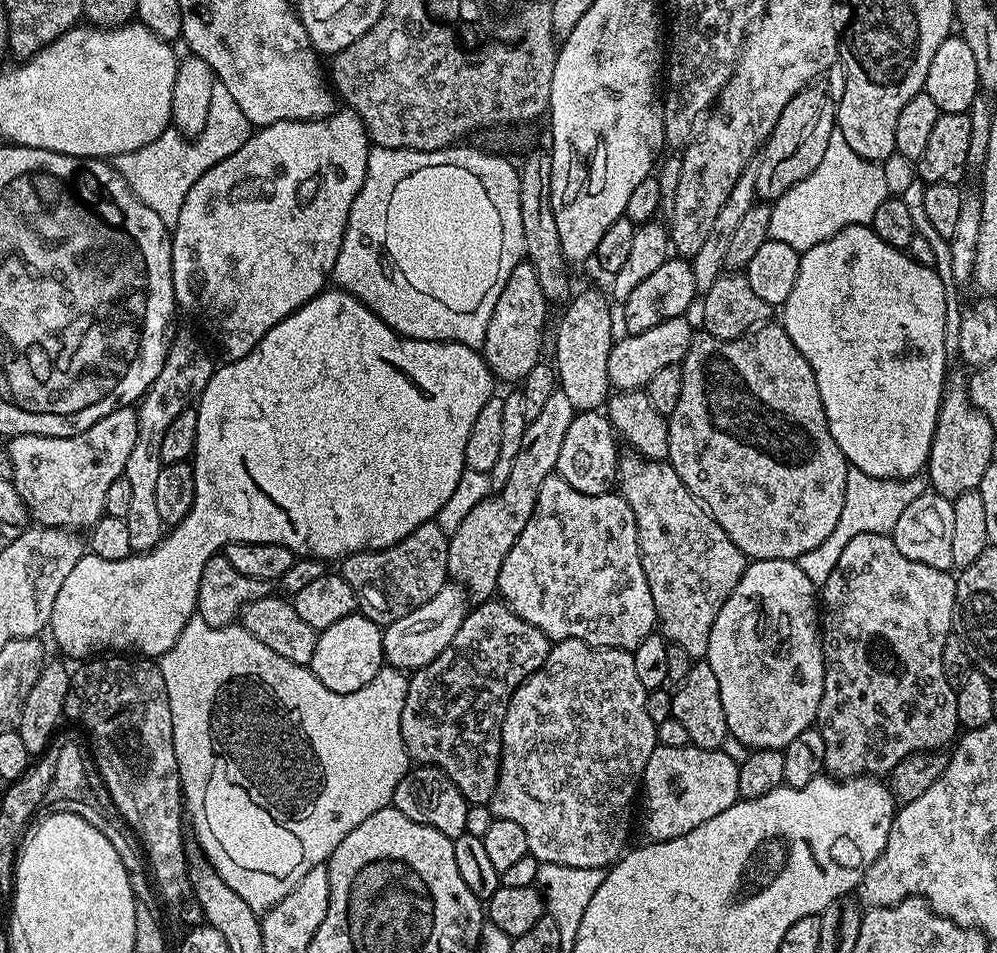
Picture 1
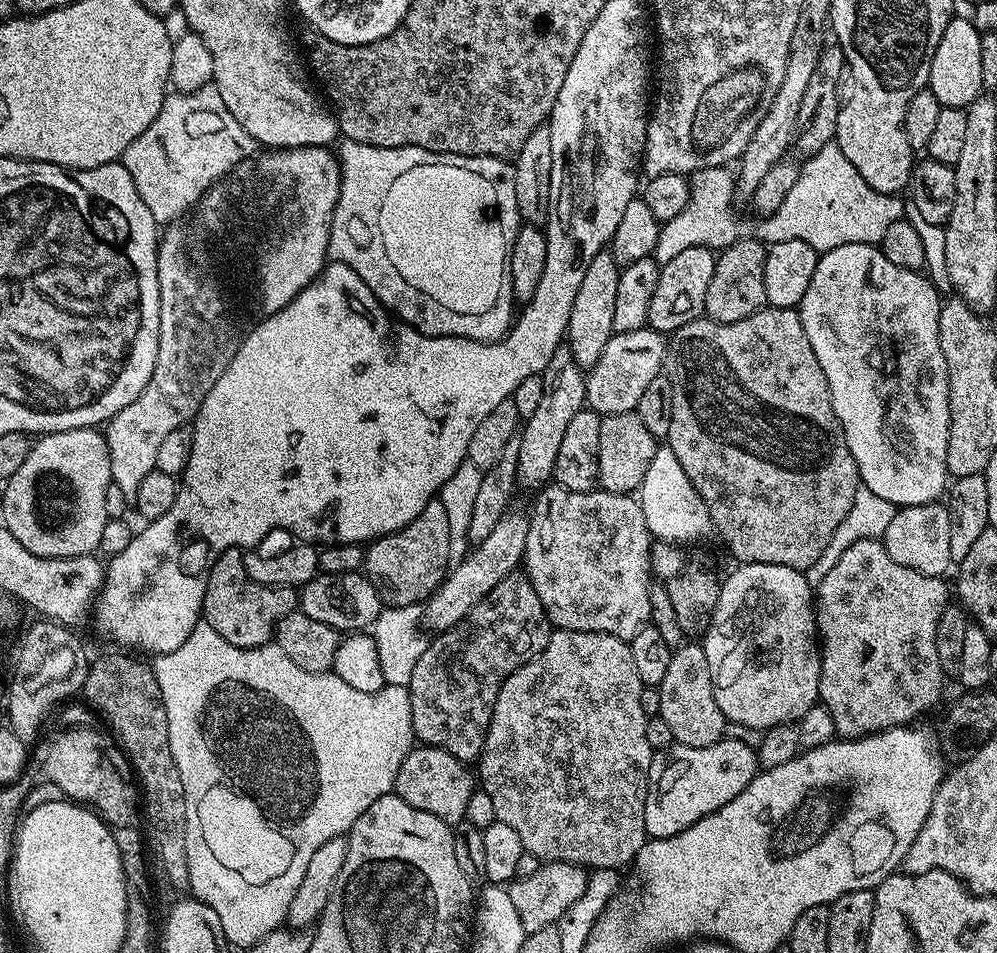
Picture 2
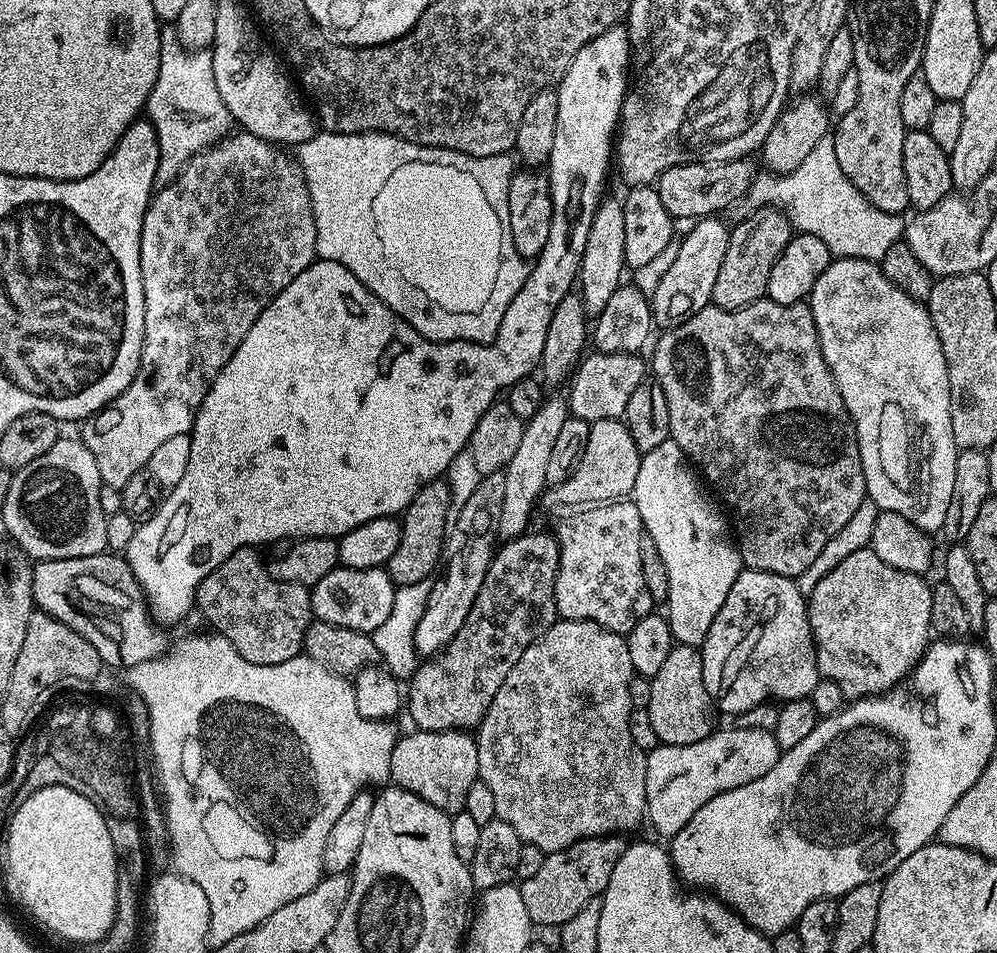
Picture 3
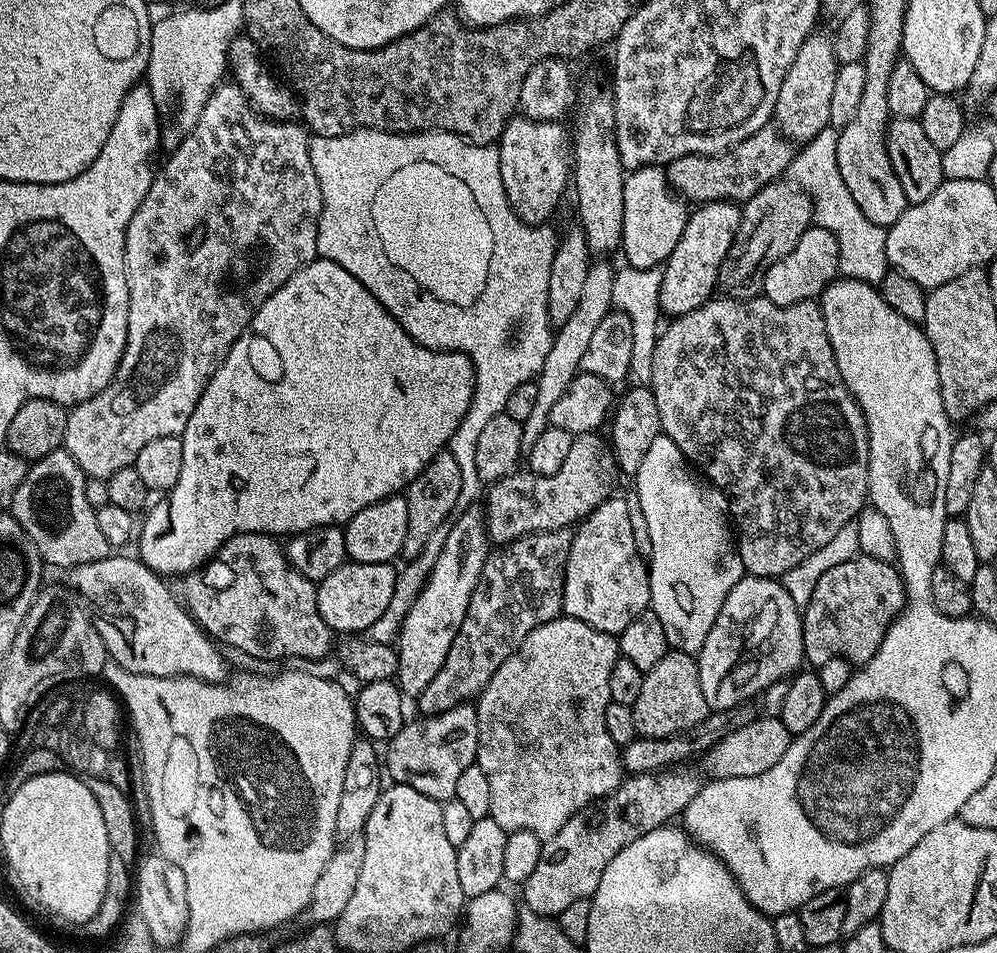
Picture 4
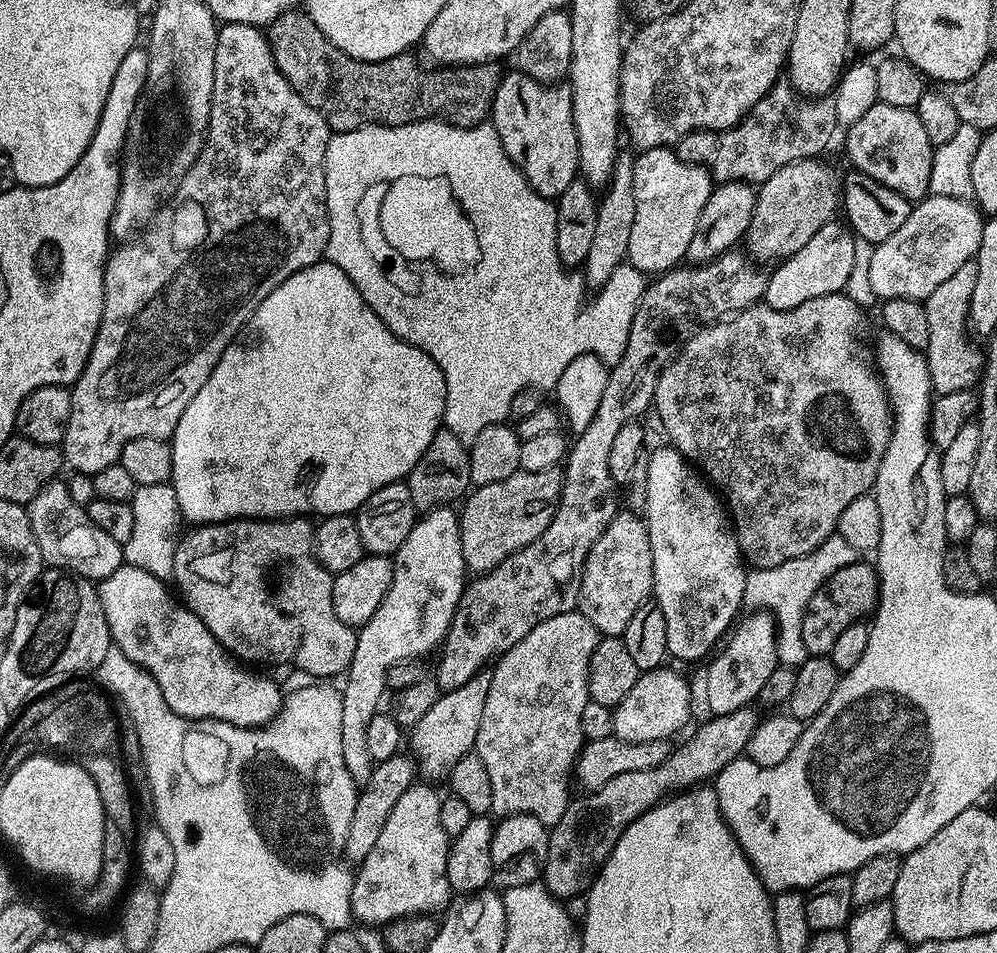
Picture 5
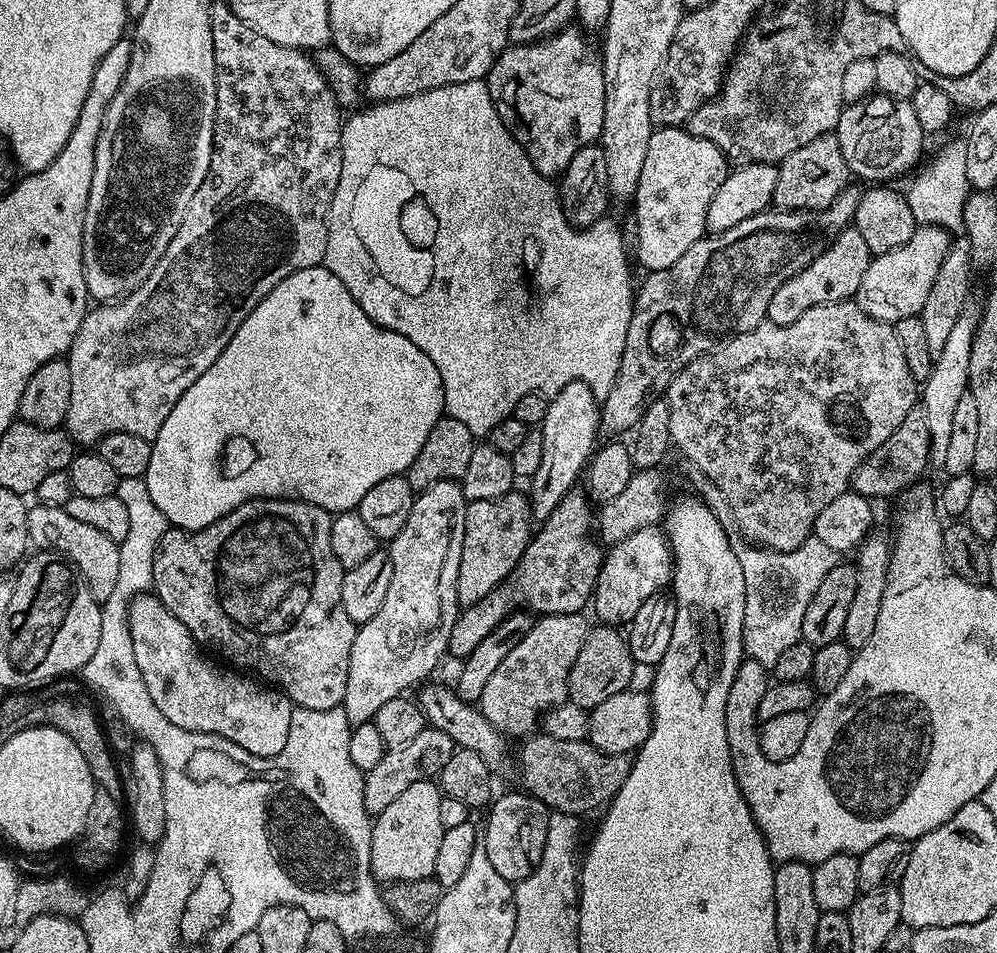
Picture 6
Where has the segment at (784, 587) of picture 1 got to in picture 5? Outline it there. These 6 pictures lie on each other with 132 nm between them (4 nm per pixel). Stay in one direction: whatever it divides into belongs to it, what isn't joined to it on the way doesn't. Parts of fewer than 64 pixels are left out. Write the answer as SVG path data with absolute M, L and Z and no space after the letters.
M759 610L746 616L733 627L728 642L725 641L722 652L706 674L704 694L711 715L725 716L753 703L759 697L763 683L778 666L775 620L767 612Z

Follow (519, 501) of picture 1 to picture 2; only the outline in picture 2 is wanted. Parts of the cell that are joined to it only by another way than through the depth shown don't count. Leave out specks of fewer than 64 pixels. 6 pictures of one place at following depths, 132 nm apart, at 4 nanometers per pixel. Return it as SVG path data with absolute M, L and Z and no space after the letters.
M567 346L554 350L550 362L546 362L546 370L542 373L542 398L534 414L523 421L519 429L520 449L518 450L518 470L516 479L531 490L547 485L554 476L554 462L558 458L558 449L566 434L568 423L574 419L574 414L585 411L588 395L586 394L585 369L574 362L574 354Z

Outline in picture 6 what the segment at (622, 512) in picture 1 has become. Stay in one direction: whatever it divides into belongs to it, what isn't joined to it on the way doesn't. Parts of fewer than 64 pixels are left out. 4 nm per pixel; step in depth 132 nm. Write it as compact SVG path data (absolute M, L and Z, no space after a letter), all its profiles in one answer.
M651 524L611 545L600 563L596 590L590 601L591 607L596 607L596 616L600 619L597 621L604 626L631 624L646 598L663 593L671 585L673 571L672 543L663 527Z

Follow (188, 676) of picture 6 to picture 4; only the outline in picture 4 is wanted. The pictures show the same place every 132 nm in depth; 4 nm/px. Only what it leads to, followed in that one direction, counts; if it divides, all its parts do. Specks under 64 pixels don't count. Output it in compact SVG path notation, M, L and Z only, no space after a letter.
M110 554L98 562L86 562L67 569L67 587L76 593L94 617L94 623L102 642L106 646L111 663L122 666L127 672L143 676L192 676L208 684L218 684L225 679L228 664L219 652L217 641L213 640L199 624L192 613L167 588L165 577L150 570L143 559L128 554Z

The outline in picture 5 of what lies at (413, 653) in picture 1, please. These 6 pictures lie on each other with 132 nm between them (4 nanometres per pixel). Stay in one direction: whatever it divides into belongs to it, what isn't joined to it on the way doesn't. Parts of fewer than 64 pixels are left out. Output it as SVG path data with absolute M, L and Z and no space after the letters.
M621 154L616 158L612 179L608 181L598 200L598 223L594 239L590 241L590 254L586 254L582 274L593 289L599 290L608 279L625 264L630 246L630 229L634 226L634 168L633 157Z

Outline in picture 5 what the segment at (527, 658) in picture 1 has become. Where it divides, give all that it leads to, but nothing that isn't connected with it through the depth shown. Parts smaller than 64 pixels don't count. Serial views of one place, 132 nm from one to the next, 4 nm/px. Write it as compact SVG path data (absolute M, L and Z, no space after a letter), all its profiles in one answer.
M733 250L723 252L716 260L699 266L677 266L671 272L655 277L656 280L645 287L642 298L635 305L636 313L630 328L630 338L626 342L626 354L617 364L611 365L606 382L606 391L602 393L602 403L594 413L594 419L586 430L582 430L571 441L566 463L562 468L564 485L560 491L560 505L556 508L550 526L530 546L512 552L510 558L503 560L494 570L477 575L476 580L465 587L460 595L454 618L450 622L448 632L444 636L444 643L439 649L440 661L436 664L434 679L437 689L441 693L458 690L458 686L466 686L474 674L485 671L497 658L509 652L510 649L534 626L541 624L546 618L554 618L563 612L573 611L580 599L580 583L582 570L594 542L602 538L606 526L616 517L618 511L618 485L610 474L610 445L622 426L639 421L644 411L653 407L656 399L656 387L660 371L684 349L684 344L701 328L725 319L743 308L750 308L761 303L764 291L768 285L769 273L763 272L761 265L755 259L749 258L743 251Z

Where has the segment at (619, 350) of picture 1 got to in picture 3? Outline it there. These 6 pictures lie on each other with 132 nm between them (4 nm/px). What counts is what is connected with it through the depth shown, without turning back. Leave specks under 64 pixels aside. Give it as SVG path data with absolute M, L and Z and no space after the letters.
M589 351L581 359L580 363L574 369L574 375L571 377L570 385L572 389L566 392L569 413L575 419L594 421L594 420L619 420L623 417L626 410L626 402L630 402L630 394L638 390L638 386L646 379L646 360L643 355L635 352L597 352Z

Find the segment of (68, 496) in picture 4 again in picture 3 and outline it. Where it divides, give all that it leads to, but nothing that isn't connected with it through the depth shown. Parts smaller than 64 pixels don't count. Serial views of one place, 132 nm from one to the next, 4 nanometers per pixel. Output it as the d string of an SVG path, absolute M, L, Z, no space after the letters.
M62 438L58 442L54 442L54 446L50 446L50 450L46 450L46 454L42 454L42 458L34 458L34 462L30 462L30 466L22 466L17 472L12 473L12 481L10 482L10 494L6 494L6 506L2 510L4 516L4 528L9 532L11 543L17 544L33 561L42 560L61 560L62 558L82 558L83 556L93 556L107 549L106 542L106 522L108 517L104 515L102 510L102 502L100 501L100 475L98 474L98 462L94 462L94 454L90 454L90 450L86 450L83 440L79 438Z

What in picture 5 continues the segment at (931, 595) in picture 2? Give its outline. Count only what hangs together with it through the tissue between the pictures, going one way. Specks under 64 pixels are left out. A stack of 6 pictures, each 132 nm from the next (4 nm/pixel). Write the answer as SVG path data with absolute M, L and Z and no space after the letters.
M857 562L842 566L842 570L831 576L814 594L814 598L810 598L810 606L802 618L802 639L806 650L814 656L829 655L838 634L842 634L846 626L863 621L869 614L875 613L879 598L880 578L871 563Z

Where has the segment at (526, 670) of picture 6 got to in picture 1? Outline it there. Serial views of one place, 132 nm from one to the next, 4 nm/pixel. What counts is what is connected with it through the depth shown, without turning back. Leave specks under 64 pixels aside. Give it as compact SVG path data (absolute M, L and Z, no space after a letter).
M581 640L555 641L544 665L516 687L515 694L510 698L510 706L506 710L504 720L500 724L500 773L490 807L493 817L518 822L518 826L522 826L523 832L526 833L528 855L540 861L541 864L607 869L624 855L626 851L624 843L628 840L628 823L632 820L632 803L635 800L637 803L646 762L650 762L650 754L654 754L654 750L658 747L656 723L646 710L648 693L649 689L644 688L642 681L638 678L634 658L629 649L596 648L593 644L587 644Z

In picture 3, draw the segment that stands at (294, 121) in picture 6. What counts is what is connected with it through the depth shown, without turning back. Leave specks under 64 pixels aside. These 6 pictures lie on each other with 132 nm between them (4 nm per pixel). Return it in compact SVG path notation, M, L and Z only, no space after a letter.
M243 130L233 131L231 134L224 136L221 140L217 140L216 143L211 144L209 148L204 148L194 158L190 158L190 162L184 167L184 171L179 172L170 183L163 185L163 187L151 197L148 209L144 215L144 221L142 222L142 238L140 239L140 273L142 274L142 290L144 291L144 341L142 342L142 354L140 355L140 368L134 374L130 386L126 386L126 390L122 390L122 394L118 394L118 398L111 400L105 408L98 410L94 415L89 416L87 420L79 425L79 439L83 440L86 450L90 450L90 454L94 454L94 462L98 462L98 474L100 475L101 484L114 486L119 489L124 488L126 482L130 482L130 478L134 478L134 474L138 474L147 469L150 457L154 455L155 448L162 442L166 442L166 438L174 438L174 434L191 433L192 424L196 420L196 408L194 405L198 406L203 402L204 395L208 393L208 386L214 382L216 375L226 366L226 362L230 362L230 358L234 354L234 350L238 350L242 338L246 338L246 334L250 334L250 326L254 326L254 322L258 322L262 310L266 310L268 303L270 303L282 290L286 290L286 286L290 286L290 282L294 278L298 278L298 274L302 274L302 270L306 270L311 266L312 261L317 259L316 223L314 222L314 214L312 213L312 196L308 193L308 179L305 178L304 171L301 170L299 163L297 163L291 155L288 157L284 152L287 151L285 151L283 147L273 144L270 140L263 140Z

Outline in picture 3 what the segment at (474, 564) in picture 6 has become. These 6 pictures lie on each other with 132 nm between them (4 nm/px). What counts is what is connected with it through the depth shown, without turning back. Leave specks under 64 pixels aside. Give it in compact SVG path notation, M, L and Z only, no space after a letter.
M623 419L591 421L586 446L580 461L576 463L576 469L564 479L564 483L551 489L553 502L565 504L568 510L576 510L581 506L595 506L631 497L638 482L641 455Z

